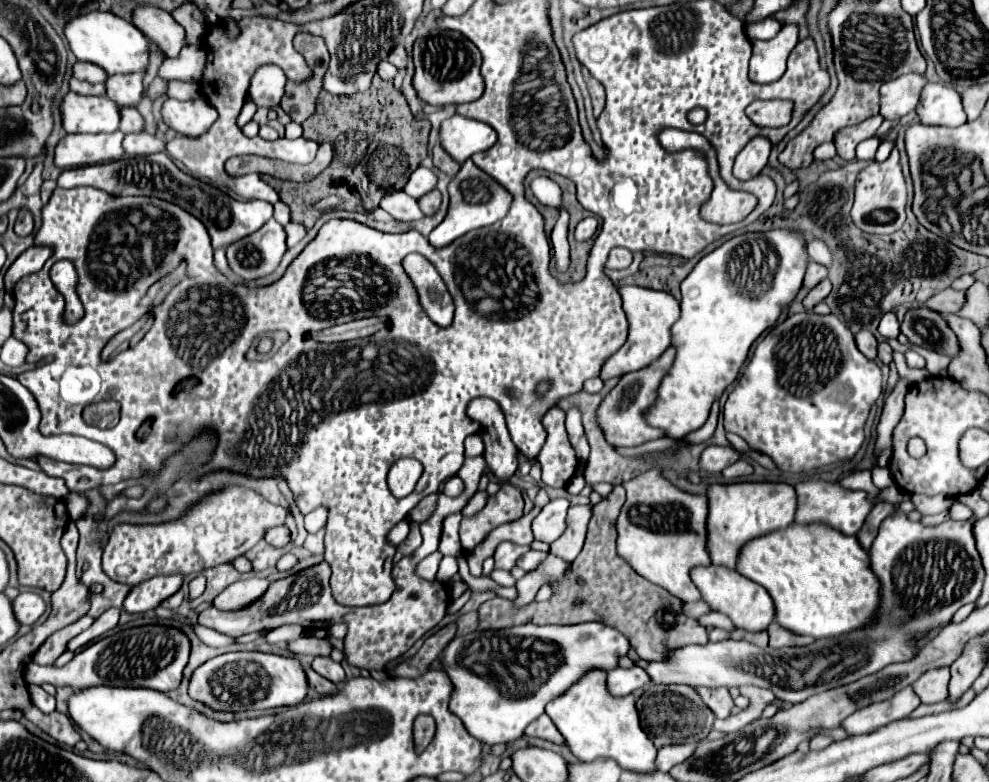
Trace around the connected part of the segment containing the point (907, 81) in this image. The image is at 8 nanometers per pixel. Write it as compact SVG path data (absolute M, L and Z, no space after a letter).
M906 74L884 82L880 88L880 116L884 120L900 120L912 112L920 100L924 84L926 78L922 74Z

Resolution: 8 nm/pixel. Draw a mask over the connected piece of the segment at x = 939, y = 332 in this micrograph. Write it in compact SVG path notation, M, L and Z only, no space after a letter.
M914 308L904 316L904 322L900 326L902 334L908 336L908 342L912 346L920 346L938 354L944 354L948 358L956 358L960 354L960 344L948 322L924 308Z

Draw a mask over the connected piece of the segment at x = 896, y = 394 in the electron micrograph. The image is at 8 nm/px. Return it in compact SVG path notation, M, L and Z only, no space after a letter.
M898 380L896 388L892 390L892 394L886 398L884 402L884 410L882 410L882 416L880 416L880 422L878 422L878 438L876 438L876 448L874 448L874 456L878 458L892 442L892 430L896 428L896 424L900 422L902 418L902 412L904 412L904 394L908 390L908 380Z

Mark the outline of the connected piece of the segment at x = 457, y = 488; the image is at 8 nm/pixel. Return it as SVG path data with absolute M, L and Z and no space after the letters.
M452 476L452 478L444 484L442 494L446 494L446 496L458 496L462 490L464 490L464 482L462 482L458 476Z

